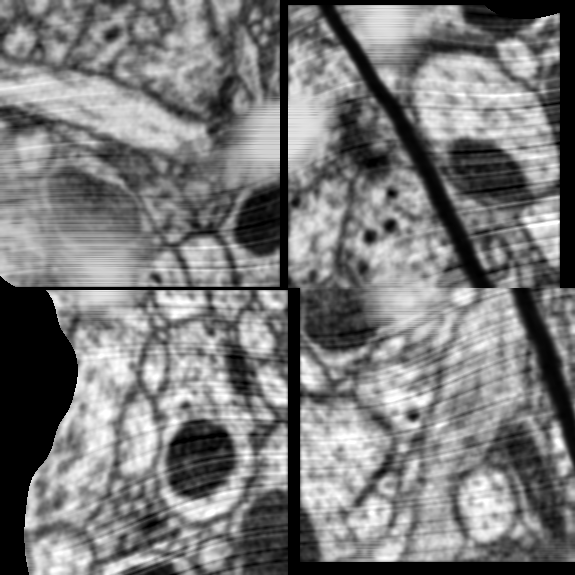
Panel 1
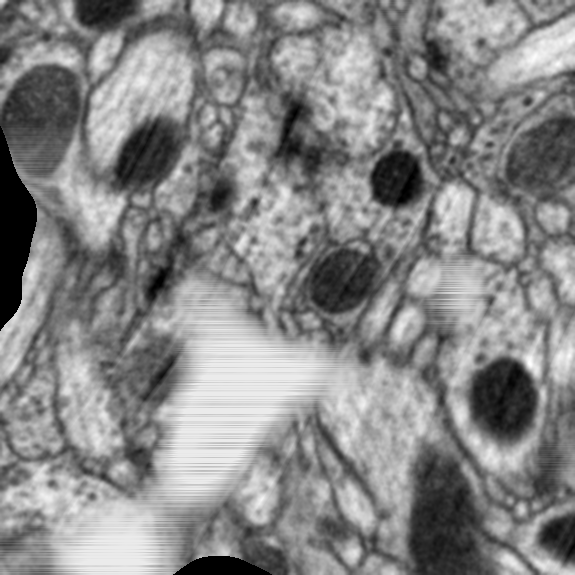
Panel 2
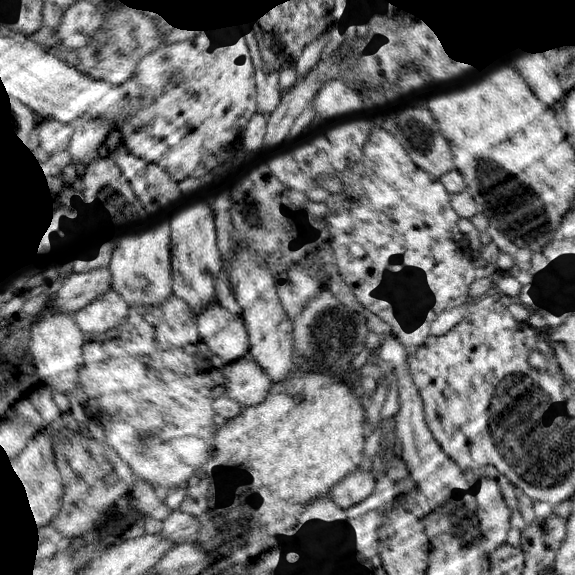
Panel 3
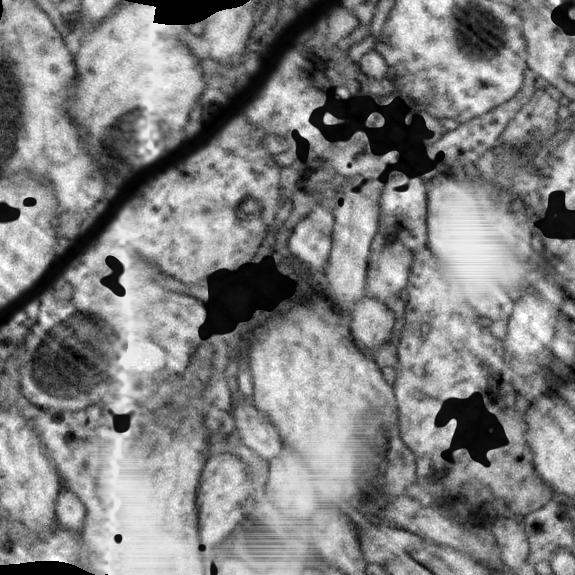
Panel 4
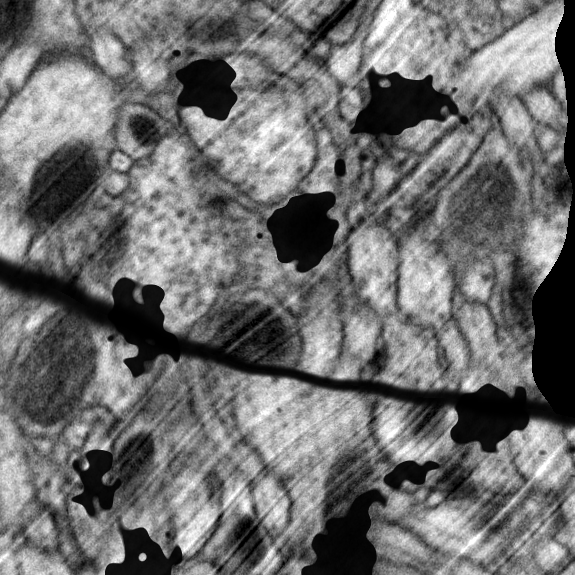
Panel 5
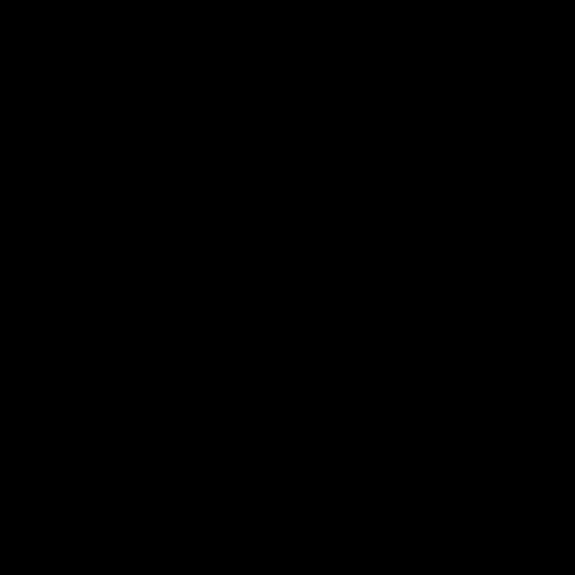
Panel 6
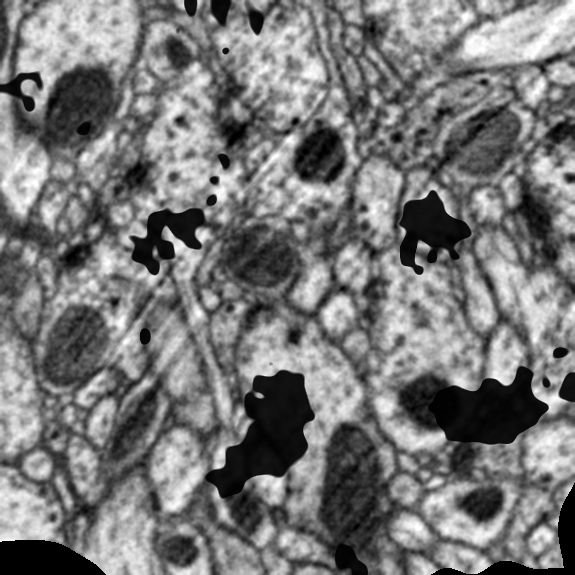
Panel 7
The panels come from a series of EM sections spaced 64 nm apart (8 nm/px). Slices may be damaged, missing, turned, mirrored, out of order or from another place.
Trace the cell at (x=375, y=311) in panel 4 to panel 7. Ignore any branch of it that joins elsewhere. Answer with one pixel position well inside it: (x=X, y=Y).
(x=337, y=314)

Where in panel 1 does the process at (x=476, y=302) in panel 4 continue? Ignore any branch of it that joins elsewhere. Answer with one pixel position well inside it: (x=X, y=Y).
(x=155, y=369)

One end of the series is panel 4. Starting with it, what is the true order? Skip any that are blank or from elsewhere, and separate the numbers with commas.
4, 3, 5, 7, 2, 1

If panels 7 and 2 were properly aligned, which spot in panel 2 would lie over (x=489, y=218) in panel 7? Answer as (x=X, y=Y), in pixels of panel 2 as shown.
(x=553, y=225)

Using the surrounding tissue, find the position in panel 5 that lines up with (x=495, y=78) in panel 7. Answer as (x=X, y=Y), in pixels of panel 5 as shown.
(x=485, y=124)

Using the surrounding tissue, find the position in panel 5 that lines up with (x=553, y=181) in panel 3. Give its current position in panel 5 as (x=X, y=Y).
(x=24, y=147)

